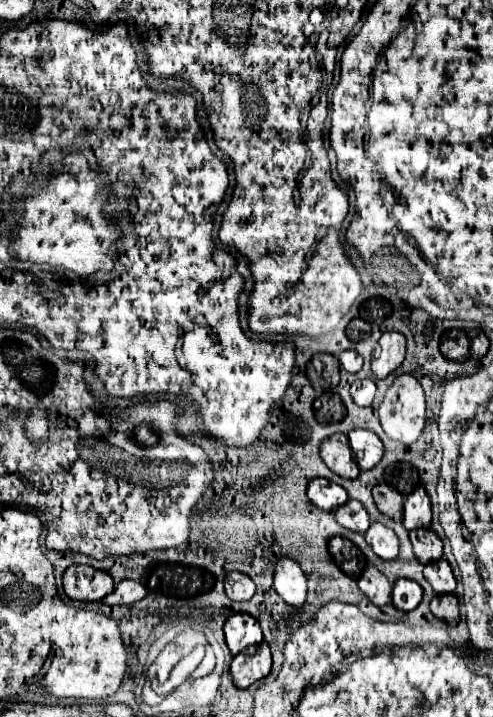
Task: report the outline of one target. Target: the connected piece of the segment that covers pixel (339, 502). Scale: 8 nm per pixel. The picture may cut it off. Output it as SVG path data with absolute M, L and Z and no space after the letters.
M316 478L308 484L308 498L314 506L326 512L334 512L336 508L344 506L344 502L348 502L346 490L340 484L334 484L326 478Z

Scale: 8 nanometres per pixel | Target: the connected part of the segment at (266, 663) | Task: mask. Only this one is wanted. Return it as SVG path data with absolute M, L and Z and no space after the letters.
M260 642L256 646L248 646L248 650L242 650L234 656L230 664L232 680L238 688L248 688L256 680L268 676L272 666L270 648L266 642Z

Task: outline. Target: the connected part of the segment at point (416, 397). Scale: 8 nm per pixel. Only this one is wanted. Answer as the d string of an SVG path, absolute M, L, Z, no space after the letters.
M402 374L388 388L384 402L380 404L380 424L388 438L412 444L424 430L424 410L426 406L420 382L410 374Z

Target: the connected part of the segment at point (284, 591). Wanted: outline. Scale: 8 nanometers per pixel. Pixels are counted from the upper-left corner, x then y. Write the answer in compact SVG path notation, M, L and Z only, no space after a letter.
M284 558L278 562L274 570L274 588L288 606L302 608L306 604L306 576L294 560Z

